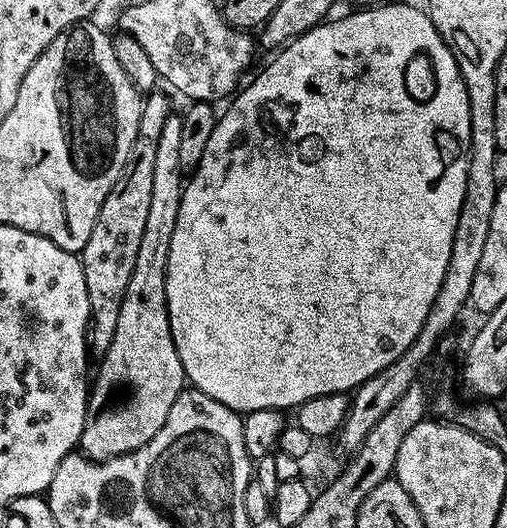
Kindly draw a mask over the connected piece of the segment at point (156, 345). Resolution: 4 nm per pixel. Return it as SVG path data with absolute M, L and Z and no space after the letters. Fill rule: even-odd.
M169 113L166 124L162 124L162 136L158 136L158 149L154 155L154 185L150 188L150 209L142 232L138 252L132 257L130 284L126 284L126 296L118 312L118 328L114 328L114 340L110 340L109 351L99 359L94 370L94 381L88 396L88 411L82 428L78 447L79 453L95 462L104 462L126 452L142 448L158 428L166 424L174 400L186 389L186 379L182 360L178 360L178 348L174 348L174 336L170 332L170 316L166 304L166 264L170 260L170 239L174 237L174 224L178 220L178 208L182 204L182 192L186 181L186 171L180 167L180 145L182 141L181 115Z

